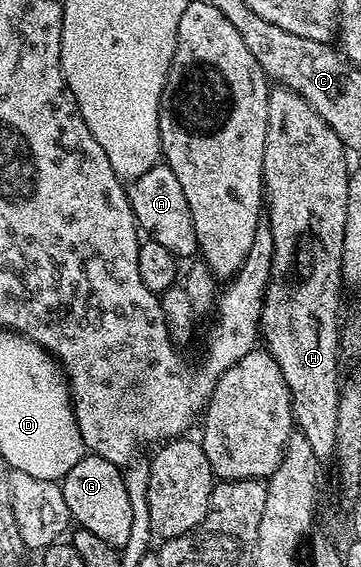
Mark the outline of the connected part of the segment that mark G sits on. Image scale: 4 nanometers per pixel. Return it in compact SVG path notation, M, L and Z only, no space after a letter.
M90 453L84 454L73 469L61 481L65 504L71 511L71 518L84 531L97 533L101 541L113 545L117 549L123 548L129 539L132 528L132 510L129 496L125 491L124 472L120 464L110 463L101 457Z

